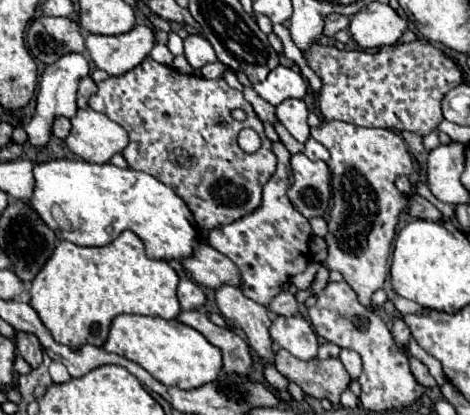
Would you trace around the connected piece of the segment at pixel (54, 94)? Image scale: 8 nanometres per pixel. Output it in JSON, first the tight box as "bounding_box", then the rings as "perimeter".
{"bounding_box":[24,54,90,148],"perimeter":[[[66,54],[62,56],[56,64],[46,66],[46,70],[40,76],[40,84],[38,84],[38,100],[36,100],[36,112],[30,120],[30,124],[24,124],[24,130],[28,134],[28,142],[34,148],[46,148],[46,144],[50,142],[52,136],[52,124],[56,118],[66,116],[72,118],[76,116],[76,90],[78,90],[78,82],[82,76],[90,74],[88,68],[88,60],[82,54]]]}

